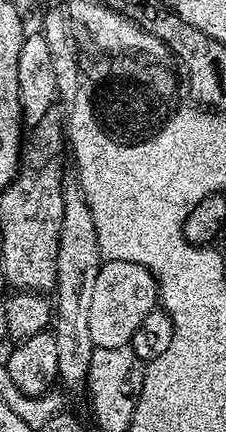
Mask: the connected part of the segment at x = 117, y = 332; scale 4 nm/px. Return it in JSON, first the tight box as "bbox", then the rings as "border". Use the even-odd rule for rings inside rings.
{"bbox":[90,261,158,348],"border":[[[105,261],[95,281],[90,311],[90,339],[95,347],[118,348],[131,343],[134,332],[142,320],[158,306],[156,278],[136,262]]]}

